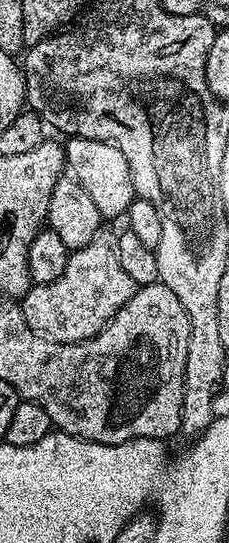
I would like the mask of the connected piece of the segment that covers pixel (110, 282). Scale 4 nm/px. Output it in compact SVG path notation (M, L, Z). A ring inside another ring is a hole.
M105 237L93 238L91 244L72 251L67 260L67 268L63 268L63 276L51 280L51 284L30 285L19 305L23 312L23 320L27 320L27 328L31 328L31 332L43 336L43 340L63 344L75 344L88 338L96 338L97 333L113 319L115 312L119 312L119 308L123 308L123 304L131 300L138 286L135 280L131 280L131 276L127 276L127 272L123 272L114 239Z

